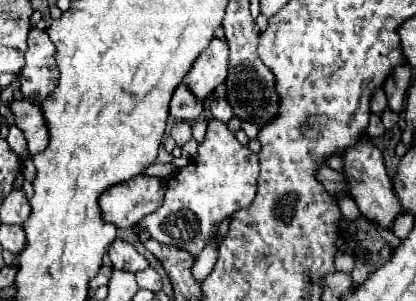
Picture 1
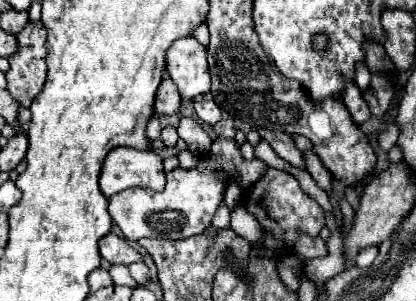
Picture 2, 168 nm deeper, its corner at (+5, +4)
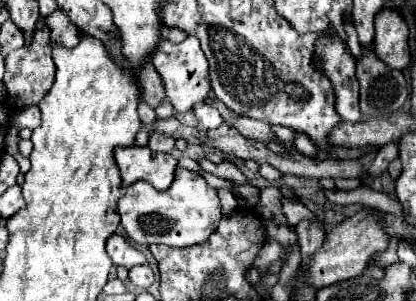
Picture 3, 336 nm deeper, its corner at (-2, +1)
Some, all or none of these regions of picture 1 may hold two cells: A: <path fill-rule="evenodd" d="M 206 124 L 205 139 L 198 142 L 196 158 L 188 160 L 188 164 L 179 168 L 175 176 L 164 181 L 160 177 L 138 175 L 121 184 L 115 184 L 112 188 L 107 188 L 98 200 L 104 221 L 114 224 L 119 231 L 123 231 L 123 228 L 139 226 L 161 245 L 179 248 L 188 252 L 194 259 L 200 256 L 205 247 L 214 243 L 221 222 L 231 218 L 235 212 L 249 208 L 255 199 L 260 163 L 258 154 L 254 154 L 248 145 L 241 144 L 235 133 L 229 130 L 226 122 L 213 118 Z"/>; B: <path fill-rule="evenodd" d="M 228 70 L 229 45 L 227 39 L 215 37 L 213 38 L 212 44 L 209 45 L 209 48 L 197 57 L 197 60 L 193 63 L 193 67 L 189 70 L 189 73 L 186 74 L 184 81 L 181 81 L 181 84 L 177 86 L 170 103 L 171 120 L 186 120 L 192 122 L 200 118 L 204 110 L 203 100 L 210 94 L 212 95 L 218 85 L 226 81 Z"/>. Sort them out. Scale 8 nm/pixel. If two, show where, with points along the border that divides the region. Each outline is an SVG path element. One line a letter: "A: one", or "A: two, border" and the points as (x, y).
A: two, border (165, 180), (164, 194), (160, 205), (156, 210), (145, 215), (139, 221), (139, 225)
B: two, border (184, 81), (192, 91), (202, 100)

